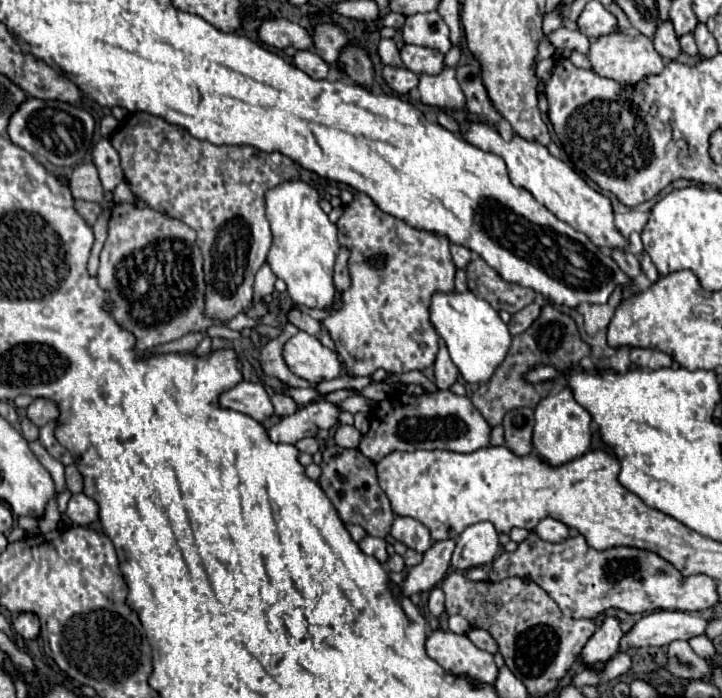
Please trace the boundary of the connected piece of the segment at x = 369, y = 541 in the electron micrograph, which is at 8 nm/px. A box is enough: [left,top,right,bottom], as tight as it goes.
[360,536,388,564]

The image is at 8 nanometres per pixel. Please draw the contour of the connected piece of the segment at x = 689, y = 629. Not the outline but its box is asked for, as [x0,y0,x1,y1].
[618,610,706,652]

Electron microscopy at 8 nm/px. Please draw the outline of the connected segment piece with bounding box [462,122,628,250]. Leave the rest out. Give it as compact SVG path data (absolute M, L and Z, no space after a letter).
M482 122L470 124L462 132L462 138L466 142L486 150L486 152L500 156L508 166L508 174L510 174L510 180L514 186L526 188L556 218L570 224L574 230L586 234L598 248L612 250L612 248L626 248L628 246L628 238L624 238L614 226L614 210L612 210L610 198L596 192L594 188L590 188L570 163L554 158L546 146L542 146L538 142L528 142L520 136L514 136L510 142L506 142L506 140L502 140L502 136L498 134L496 128L482 124Z

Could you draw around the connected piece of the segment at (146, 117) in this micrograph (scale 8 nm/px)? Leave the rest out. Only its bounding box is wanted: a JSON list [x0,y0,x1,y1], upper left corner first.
[110,112,300,320]

